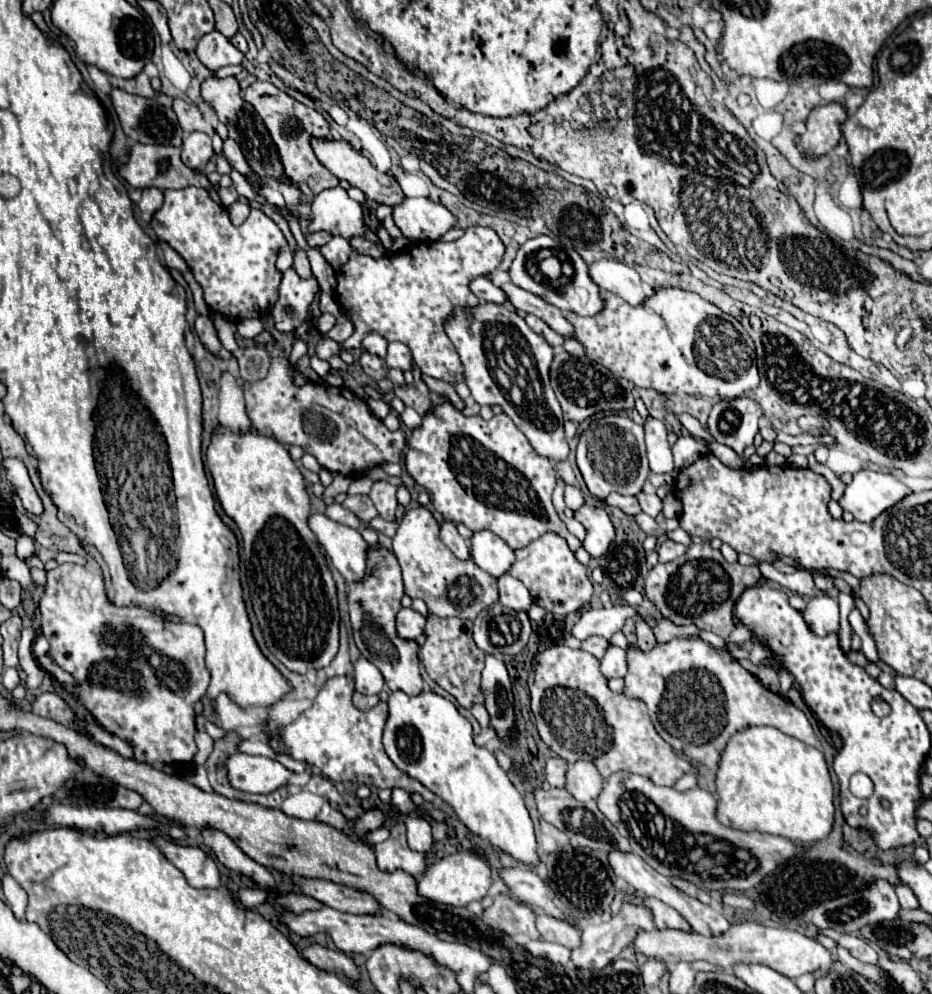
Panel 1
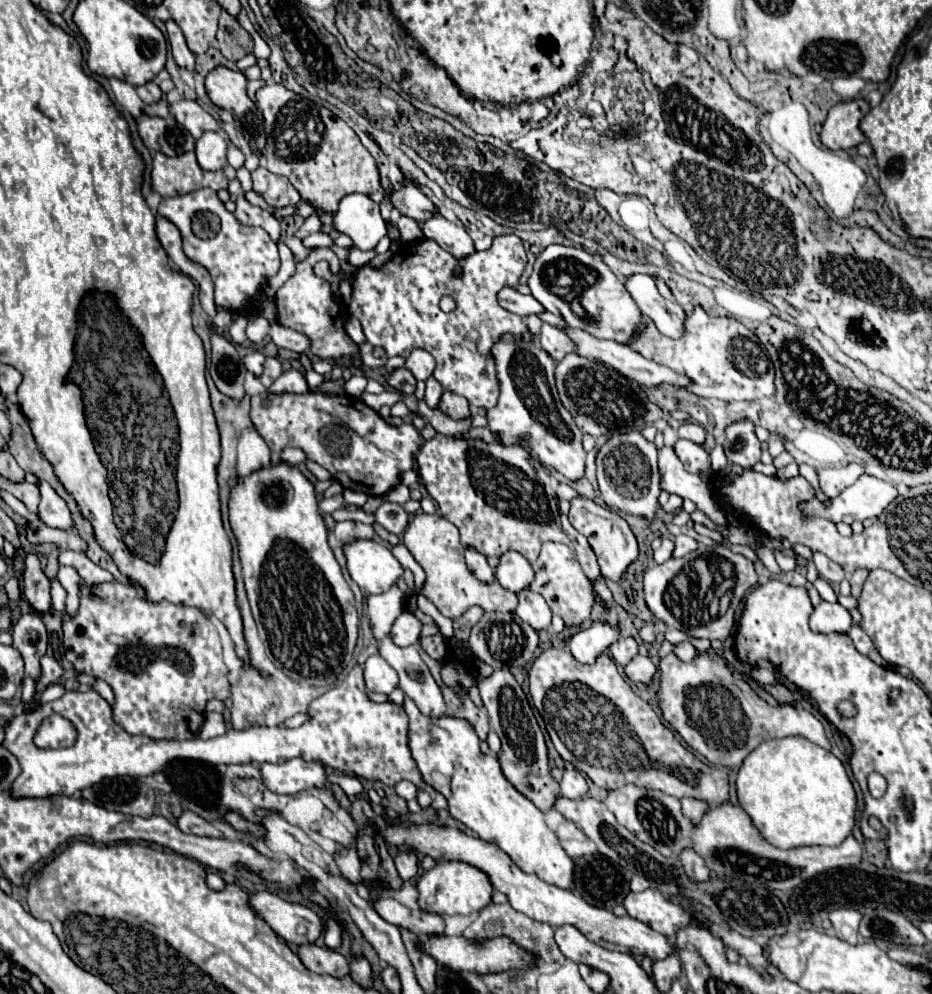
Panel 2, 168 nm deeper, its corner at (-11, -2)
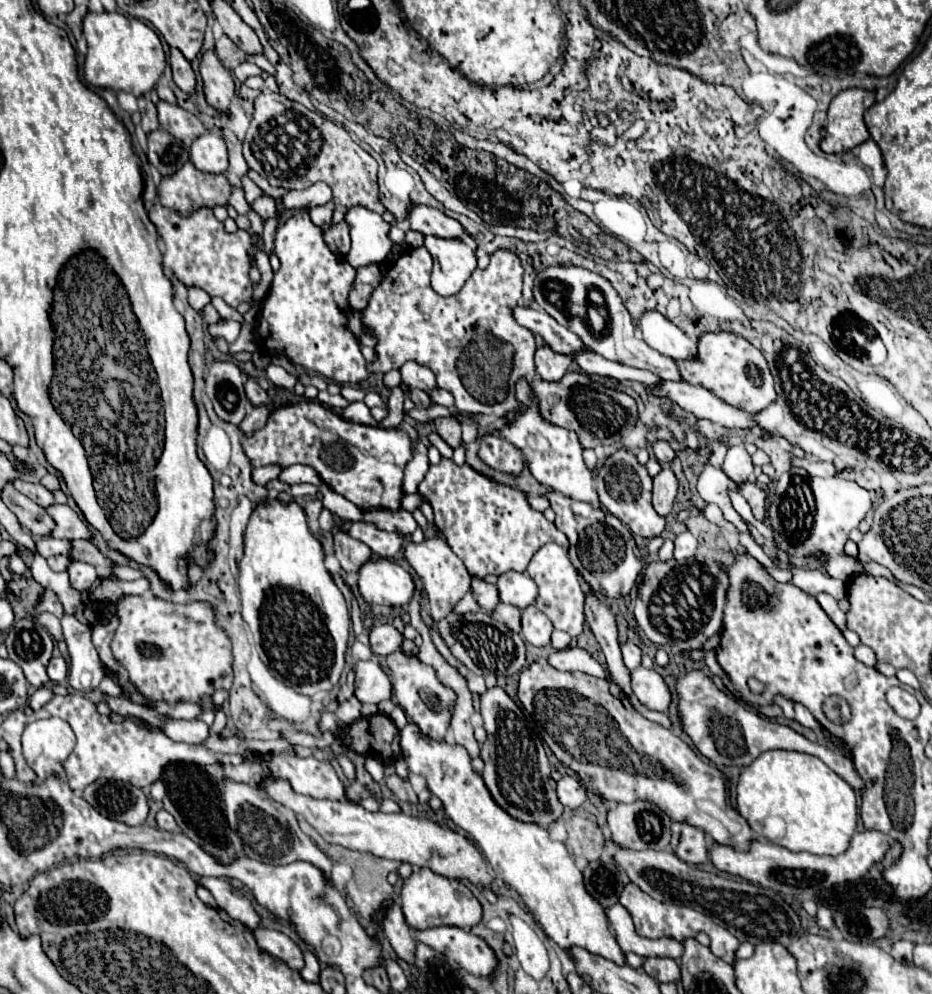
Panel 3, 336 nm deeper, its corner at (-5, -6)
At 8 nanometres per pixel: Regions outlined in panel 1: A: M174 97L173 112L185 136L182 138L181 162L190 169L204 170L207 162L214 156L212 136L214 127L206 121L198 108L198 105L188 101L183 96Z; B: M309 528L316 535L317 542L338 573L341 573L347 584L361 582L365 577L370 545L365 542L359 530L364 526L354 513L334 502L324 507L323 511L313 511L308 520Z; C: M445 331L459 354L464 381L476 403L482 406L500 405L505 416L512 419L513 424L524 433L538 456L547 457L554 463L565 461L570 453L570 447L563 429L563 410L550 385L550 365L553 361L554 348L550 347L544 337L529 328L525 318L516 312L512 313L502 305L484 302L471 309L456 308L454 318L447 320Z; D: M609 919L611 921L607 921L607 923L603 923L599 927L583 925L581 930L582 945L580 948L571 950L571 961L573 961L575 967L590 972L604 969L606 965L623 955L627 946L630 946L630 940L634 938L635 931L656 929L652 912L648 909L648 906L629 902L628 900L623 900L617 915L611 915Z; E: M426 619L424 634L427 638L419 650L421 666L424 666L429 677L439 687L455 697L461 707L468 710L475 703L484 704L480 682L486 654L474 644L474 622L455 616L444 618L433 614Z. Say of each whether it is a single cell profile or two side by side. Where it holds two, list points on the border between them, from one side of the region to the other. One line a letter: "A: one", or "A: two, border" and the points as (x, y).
A: two, border (185, 135), (192, 130), (200, 130), (211, 136)
B: two, border (323, 511), (330, 519), (358, 530)
C: one
D: one
E: one

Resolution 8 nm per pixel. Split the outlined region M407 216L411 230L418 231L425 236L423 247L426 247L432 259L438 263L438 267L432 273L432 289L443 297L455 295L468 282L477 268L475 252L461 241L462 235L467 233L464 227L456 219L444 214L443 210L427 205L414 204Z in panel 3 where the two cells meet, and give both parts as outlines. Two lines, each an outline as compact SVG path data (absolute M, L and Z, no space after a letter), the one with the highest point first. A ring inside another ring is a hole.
M414 204L407 216L411 230L418 231L424 236L462 240L462 235L467 233L459 221L438 208Z
M428 235L424 238L423 247L438 263L432 273L432 289L443 297L458 293L477 268L475 252L461 240Z

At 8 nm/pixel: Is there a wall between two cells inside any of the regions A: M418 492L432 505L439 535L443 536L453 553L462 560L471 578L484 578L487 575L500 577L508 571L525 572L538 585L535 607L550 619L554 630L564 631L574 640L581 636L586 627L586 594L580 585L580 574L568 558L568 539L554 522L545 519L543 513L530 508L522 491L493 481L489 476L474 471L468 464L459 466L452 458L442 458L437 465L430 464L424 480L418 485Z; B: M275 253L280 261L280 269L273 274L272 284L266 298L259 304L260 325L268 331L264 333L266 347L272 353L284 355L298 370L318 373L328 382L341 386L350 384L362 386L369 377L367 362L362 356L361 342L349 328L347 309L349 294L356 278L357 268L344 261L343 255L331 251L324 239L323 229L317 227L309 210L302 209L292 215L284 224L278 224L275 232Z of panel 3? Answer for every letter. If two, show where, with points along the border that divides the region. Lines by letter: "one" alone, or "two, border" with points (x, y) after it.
A: two, border (566, 550), (554, 541), (548, 541), (531, 557), (525, 572)
B: one

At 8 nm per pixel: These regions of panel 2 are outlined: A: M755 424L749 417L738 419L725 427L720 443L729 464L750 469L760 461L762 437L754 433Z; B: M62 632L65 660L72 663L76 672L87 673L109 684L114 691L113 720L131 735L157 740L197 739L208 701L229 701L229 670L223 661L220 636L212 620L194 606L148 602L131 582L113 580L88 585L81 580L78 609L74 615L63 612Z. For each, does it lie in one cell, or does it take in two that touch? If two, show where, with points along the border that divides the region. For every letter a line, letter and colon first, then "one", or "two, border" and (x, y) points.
A: one
B: one

